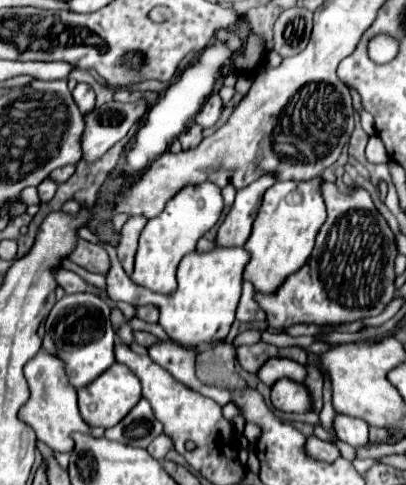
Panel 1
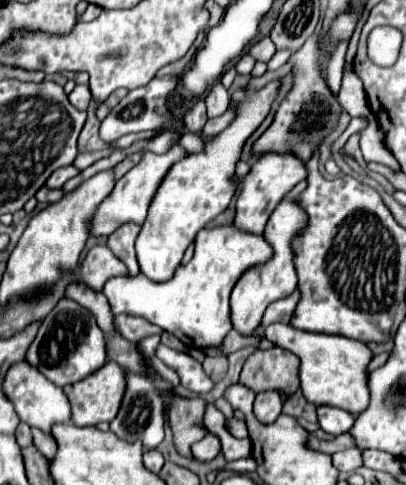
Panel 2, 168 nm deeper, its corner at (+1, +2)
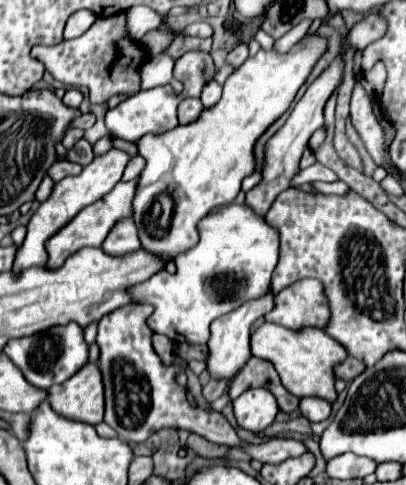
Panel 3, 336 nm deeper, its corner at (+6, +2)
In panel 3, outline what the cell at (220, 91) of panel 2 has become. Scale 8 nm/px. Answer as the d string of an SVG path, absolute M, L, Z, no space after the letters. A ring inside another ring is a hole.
M212 79L212 81L204 87L200 99L202 99L202 105L204 105L206 109L210 109L212 105L216 105L216 103L220 101L220 97L222 97L222 85Z

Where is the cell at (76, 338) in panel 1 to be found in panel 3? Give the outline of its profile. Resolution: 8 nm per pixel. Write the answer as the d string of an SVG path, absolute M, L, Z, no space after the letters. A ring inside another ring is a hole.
M74 321L68 325L50 327L30 337L12 339L4 347L4 353L22 371L22 375L40 389L50 389L54 383L64 383L88 363L88 343L84 341L84 329Z

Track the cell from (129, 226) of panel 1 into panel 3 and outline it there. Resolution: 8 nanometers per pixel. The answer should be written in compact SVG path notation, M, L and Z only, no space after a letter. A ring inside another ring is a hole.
M120 219L112 227L108 237L104 239L102 249L108 255L114 255L114 257L122 257L122 255L138 251L140 249L140 241L138 241L138 233L136 233L134 221L132 219Z

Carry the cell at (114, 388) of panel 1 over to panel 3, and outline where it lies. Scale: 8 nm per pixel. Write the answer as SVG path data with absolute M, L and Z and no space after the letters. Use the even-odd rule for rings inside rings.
M96 343L89 346L88 365L80 369L74 377L70 377L62 385L52 385L50 405L52 409L72 421L82 421L90 425L98 425L104 417L104 383L100 365L95 363L100 355Z

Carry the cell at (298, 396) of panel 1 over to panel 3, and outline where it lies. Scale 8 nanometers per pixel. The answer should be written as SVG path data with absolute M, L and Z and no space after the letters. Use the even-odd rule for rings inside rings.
M262 387L244 391L238 399L232 401L232 407L238 425L256 433L262 433L278 413L276 397Z

